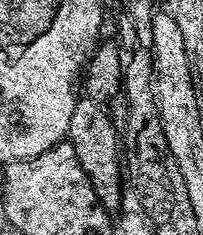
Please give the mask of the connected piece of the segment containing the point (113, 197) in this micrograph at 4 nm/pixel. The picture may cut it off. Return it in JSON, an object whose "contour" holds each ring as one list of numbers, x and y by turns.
{"contour":[[88,98,82,99,73,108,71,126,67,142,75,150,75,158,87,176,98,203,106,213,113,211,121,204,121,184,123,188,123,156,119,151,119,134,113,130,113,124,104,112,100,103,93,103]]}

